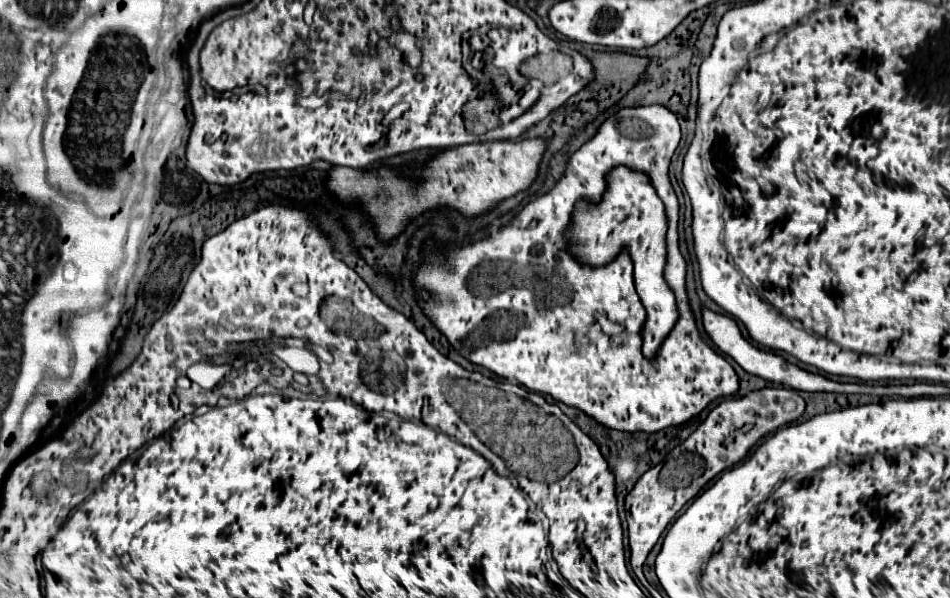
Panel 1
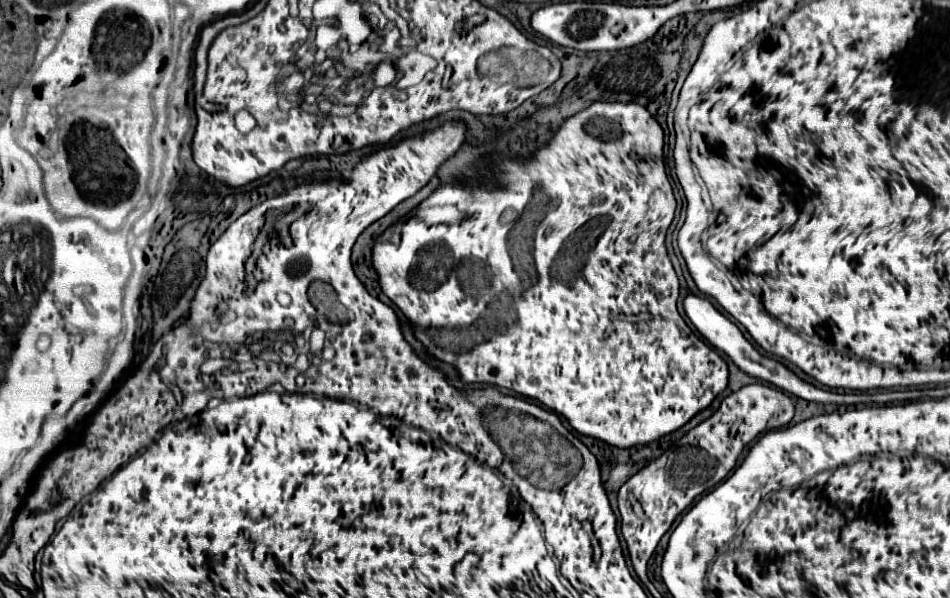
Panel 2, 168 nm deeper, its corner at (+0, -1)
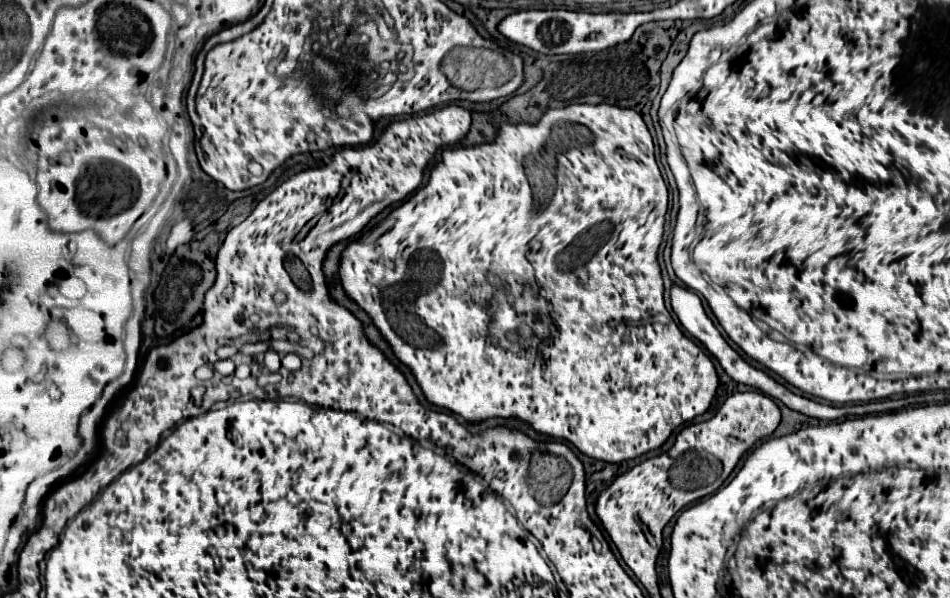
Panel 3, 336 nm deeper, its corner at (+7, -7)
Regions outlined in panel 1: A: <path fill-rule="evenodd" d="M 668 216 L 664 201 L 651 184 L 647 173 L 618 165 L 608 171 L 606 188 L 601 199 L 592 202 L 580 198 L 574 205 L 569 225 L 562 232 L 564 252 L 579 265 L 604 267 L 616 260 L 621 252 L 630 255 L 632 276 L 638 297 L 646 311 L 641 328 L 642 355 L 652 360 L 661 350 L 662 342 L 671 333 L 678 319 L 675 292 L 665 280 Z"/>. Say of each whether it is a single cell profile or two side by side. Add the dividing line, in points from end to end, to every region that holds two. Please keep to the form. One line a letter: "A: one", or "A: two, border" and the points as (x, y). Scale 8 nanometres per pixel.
A: one

